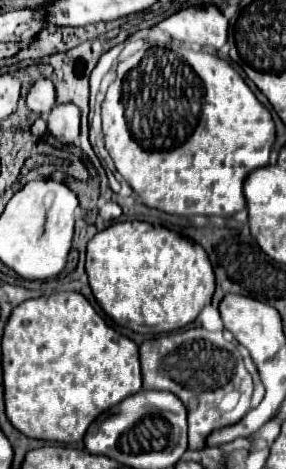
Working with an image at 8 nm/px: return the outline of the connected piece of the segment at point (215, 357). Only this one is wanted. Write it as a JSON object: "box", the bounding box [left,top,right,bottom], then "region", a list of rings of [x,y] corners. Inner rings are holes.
{"box":[140,328,254,450],"region":[[[188,328],[188,330],[178,330],[172,334],[162,334],[158,338],[144,340],[140,344],[140,356],[142,356],[142,380],[144,380],[142,386],[144,386],[144,390],[172,392],[188,408],[188,448],[190,450],[206,448],[206,440],[214,430],[240,422],[246,416],[246,412],[250,410],[250,400],[252,400],[252,390],[254,390],[252,376],[244,368],[244,362],[242,362],[242,356],[240,356],[236,344],[228,342],[222,332],[208,332],[204,328]],[[226,388],[234,388],[240,392],[240,402],[230,412],[222,412],[218,408],[220,400],[226,396]]]}

